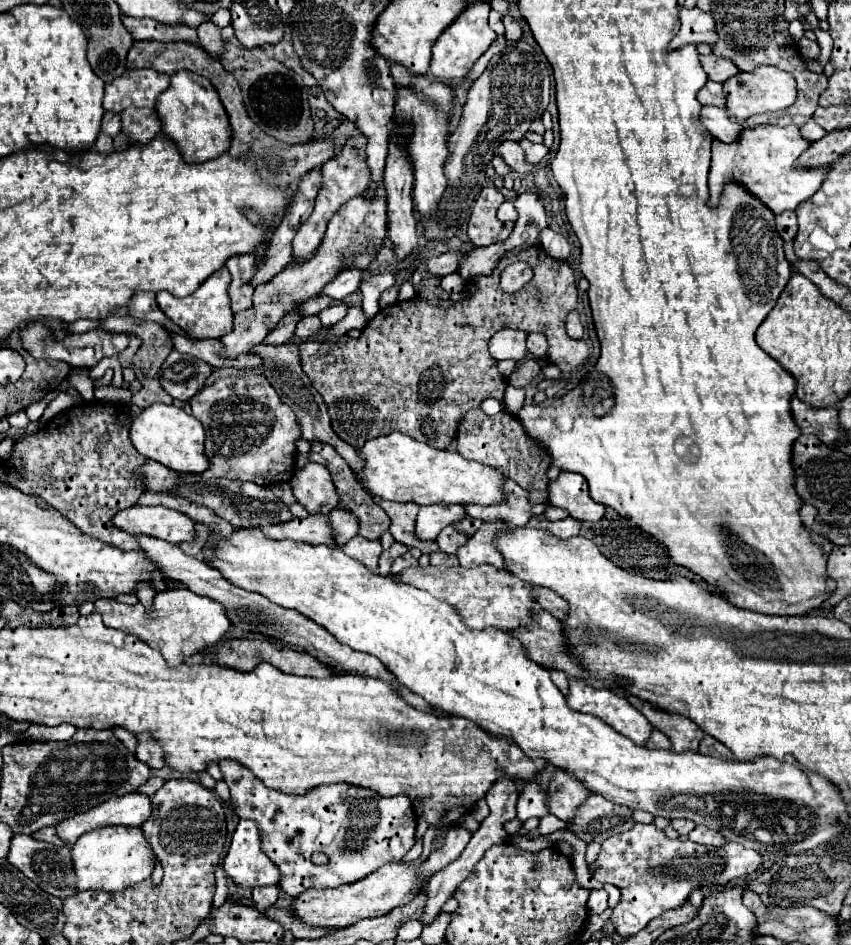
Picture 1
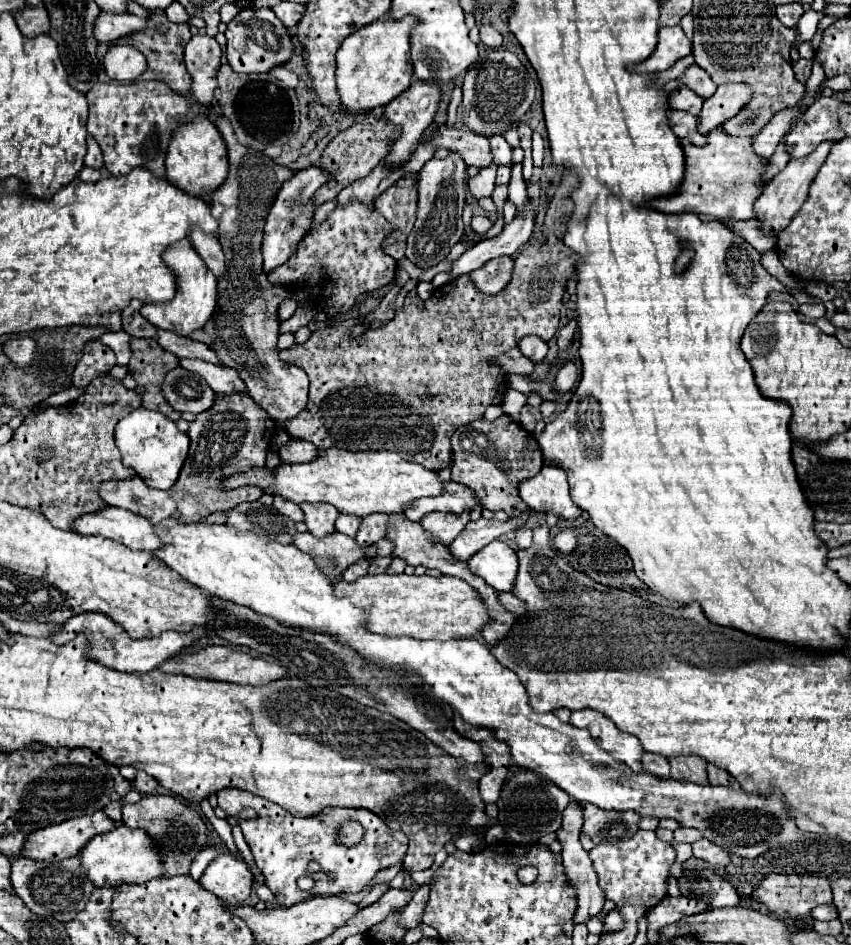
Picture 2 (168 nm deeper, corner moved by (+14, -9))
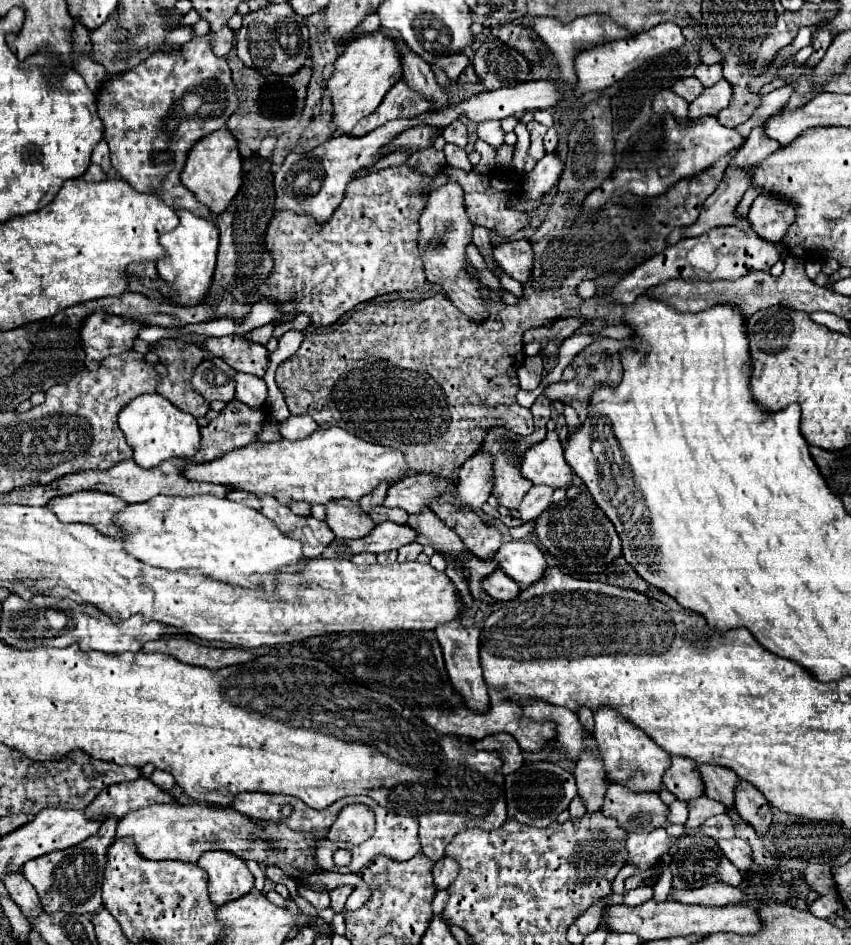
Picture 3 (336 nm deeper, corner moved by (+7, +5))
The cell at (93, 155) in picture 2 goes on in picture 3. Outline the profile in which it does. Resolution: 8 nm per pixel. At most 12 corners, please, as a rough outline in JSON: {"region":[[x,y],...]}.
{"region":[[105,139],[93,149],[93,163],[105,171],[111,167]]}

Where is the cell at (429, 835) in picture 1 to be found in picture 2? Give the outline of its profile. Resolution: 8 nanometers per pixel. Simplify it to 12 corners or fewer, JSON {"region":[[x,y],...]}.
{"region":[[389,882],[375,885],[358,905],[363,909],[387,891]]}

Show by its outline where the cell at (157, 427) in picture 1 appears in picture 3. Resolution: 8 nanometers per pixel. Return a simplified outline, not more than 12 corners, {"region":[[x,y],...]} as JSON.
{"region":[[159,393],[129,401],[119,427],[153,469],[199,449],[195,417]]}

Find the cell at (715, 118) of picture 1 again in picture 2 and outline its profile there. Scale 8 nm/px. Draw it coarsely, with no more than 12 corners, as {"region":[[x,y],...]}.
{"region":[[666,111],[672,133],[692,145],[706,145],[698,119],[688,111]]}

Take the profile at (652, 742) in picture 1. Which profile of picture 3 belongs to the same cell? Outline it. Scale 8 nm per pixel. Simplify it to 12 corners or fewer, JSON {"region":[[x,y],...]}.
{"region":[[671,755],[663,787],[681,801],[703,795],[697,765]]}

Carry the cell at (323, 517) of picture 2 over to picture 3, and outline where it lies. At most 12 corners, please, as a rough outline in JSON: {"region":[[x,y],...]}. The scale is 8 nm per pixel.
{"region":[[353,501],[325,503],[325,523],[341,539],[373,529]]}

